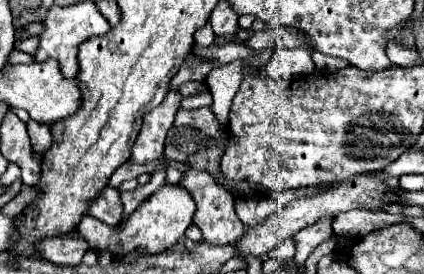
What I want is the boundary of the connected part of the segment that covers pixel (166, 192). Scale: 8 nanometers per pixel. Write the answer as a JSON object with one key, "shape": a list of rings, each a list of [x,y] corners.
{"shape":[[[164,183],[154,195],[150,195],[132,215],[130,219],[124,223],[124,225],[118,225],[118,227],[110,227],[102,221],[98,221],[96,217],[92,215],[86,215],[82,217],[80,225],[78,225],[78,231],[92,243],[98,247],[98,251],[104,251],[104,249],[110,249],[114,255],[118,253],[120,257],[128,255],[130,251],[134,249],[140,249],[148,255],[158,255],[162,253],[164,249],[176,245],[178,241],[184,239],[184,233],[186,229],[192,225],[192,219],[194,219],[194,211],[196,211],[196,205],[194,205],[194,199],[190,197],[190,193],[182,187],[182,185],[170,185],[170,183]]]}

